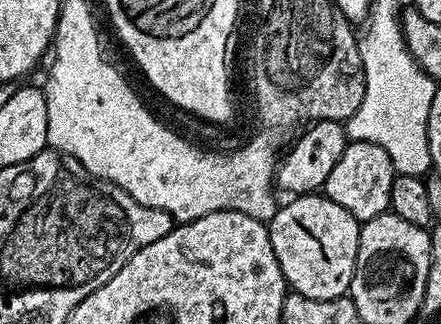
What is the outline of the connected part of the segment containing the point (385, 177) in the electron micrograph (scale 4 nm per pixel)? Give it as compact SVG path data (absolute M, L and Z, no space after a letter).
M352 141L342 153L342 157L338 157L338 165L330 169L330 177L326 177L322 191L330 201L349 211L357 221L367 221L389 210L390 189L397 174L382 145Z

